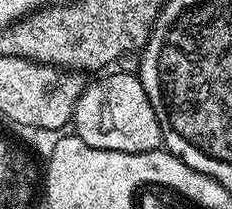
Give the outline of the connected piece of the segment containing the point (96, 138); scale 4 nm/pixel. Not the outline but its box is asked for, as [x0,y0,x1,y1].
[71,73,162,152]

